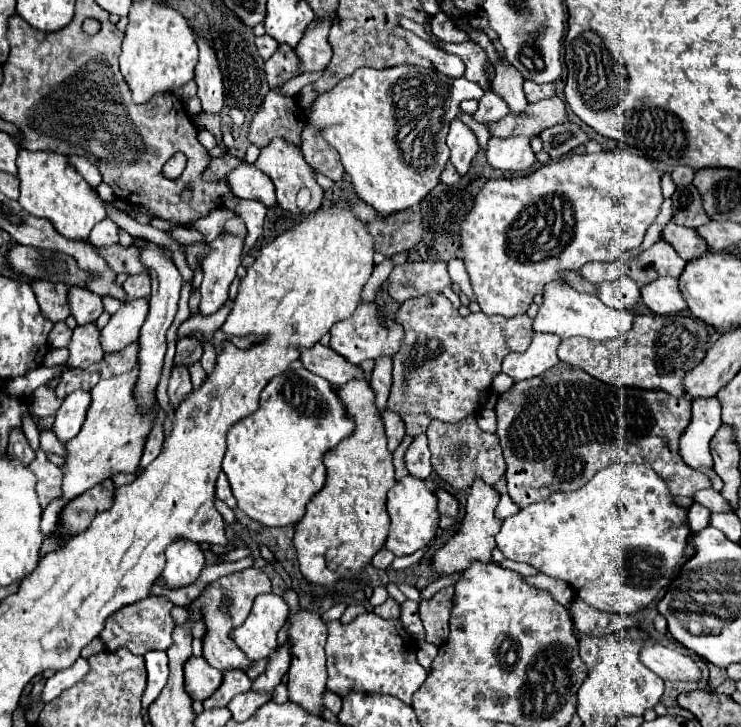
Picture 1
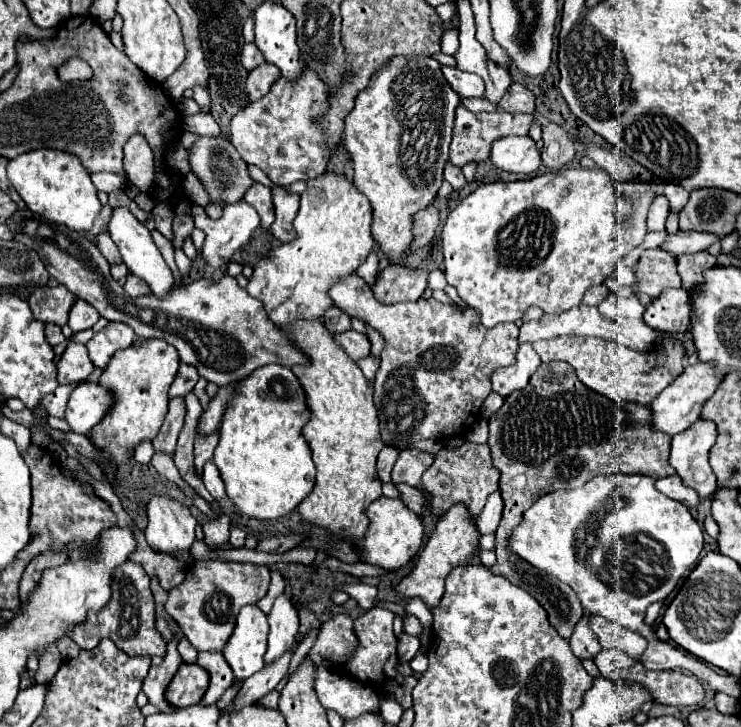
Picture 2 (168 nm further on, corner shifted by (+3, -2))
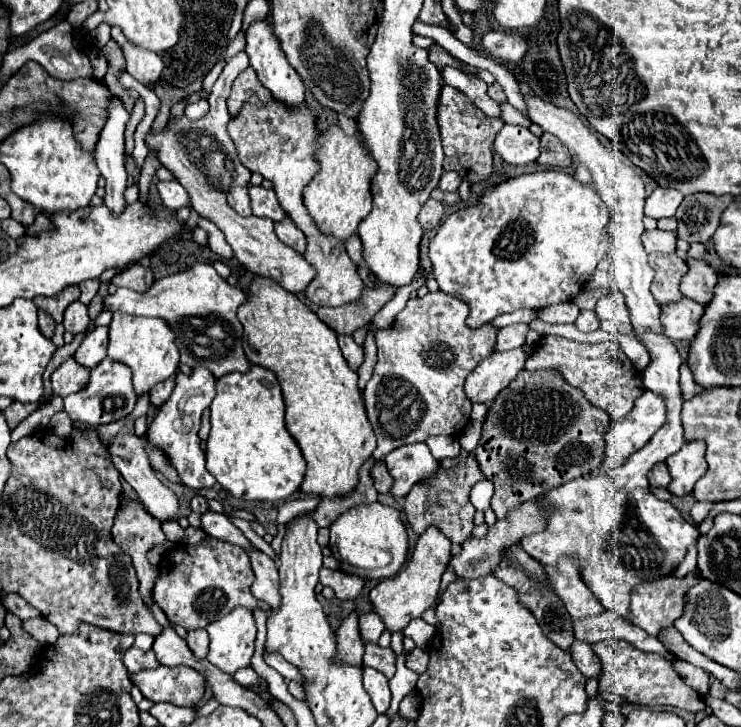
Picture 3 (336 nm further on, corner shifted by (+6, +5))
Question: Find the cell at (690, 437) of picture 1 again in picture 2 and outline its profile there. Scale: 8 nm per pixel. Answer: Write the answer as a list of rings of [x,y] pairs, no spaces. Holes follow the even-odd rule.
[[[696,421],[686,431],[672,437],[670,465],[686,487],[692,487],[700,497],[714,493],[714,471],[708,463],[708,453],[716,443],[712,421]]]

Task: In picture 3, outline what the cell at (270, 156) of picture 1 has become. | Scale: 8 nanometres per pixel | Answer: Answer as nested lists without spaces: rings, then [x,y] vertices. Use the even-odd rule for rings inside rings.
[[[289,214],[283,218],[283,222],[277,222],[277,224],[275,224],[275,234],[279,236],[279,240],[283,240],[283,244],[291,246],[291,248],[297,250],[299,254],[305,252],[307,238],[305,238],[305,234],[295,226],[295,222],[291,222],[291,216],[289,216]]]

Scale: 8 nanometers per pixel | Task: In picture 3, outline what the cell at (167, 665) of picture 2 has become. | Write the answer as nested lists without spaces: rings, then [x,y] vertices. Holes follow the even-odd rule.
[[[129,648],[127,652],[125,652],[125,656],[123,656],[123,662],[125,662],[125,666],[127,666],[127,670],[131,672],[131,674],[135,674],[135,672],[139,672],[139,670],[149,670],[149,668],[157,668],[161,662],[155,658],[155,652],[153,650],[149,650],[149,652],[143,652],[143,650],[139,650],[139,648]]]

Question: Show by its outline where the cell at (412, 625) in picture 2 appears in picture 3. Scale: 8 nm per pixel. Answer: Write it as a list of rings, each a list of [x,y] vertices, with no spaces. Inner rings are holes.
[[[415,618],[415,620],[409,622],[409,626],[403,630],[403,634],[405,634],[407,638],[411,638],[419,648],[425,648],[425,646],[429,644],[429,640],[433,638],[435,628],[433,628],[431,624],[427,624],[425,620]]]

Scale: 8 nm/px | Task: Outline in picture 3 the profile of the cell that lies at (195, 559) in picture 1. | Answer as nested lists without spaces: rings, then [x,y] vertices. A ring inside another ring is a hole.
[[[119,434],[119,436],[115,436],[115,438],[109,442],[107,450],[109,450],[111,460],[113,460],[115,468],[119,470],[119,474],[133,486],[133,490],[139,494],[139,500],[143,502],[145,510],[147,510],[155,520],[159,520],[159,522],[173,522],[173,520],[179,518],[179,498],[177,498],[177,494],[175,494],[171,488],[163,486],[161,480],[157,478],[155,470],[153,470],[151,464],[149,464],[149,458],[147,458],[147,454],[145,454],[145,450],[143,450],[141,438],[133,436],[133,434]]]

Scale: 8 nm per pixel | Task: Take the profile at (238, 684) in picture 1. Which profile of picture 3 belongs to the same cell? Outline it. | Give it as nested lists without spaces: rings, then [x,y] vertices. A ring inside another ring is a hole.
[[[191,630],[187,634],[187,646],[191,648],[191,652],[197,656],[197,658],[207,658],[207,632],[205,630]]]

